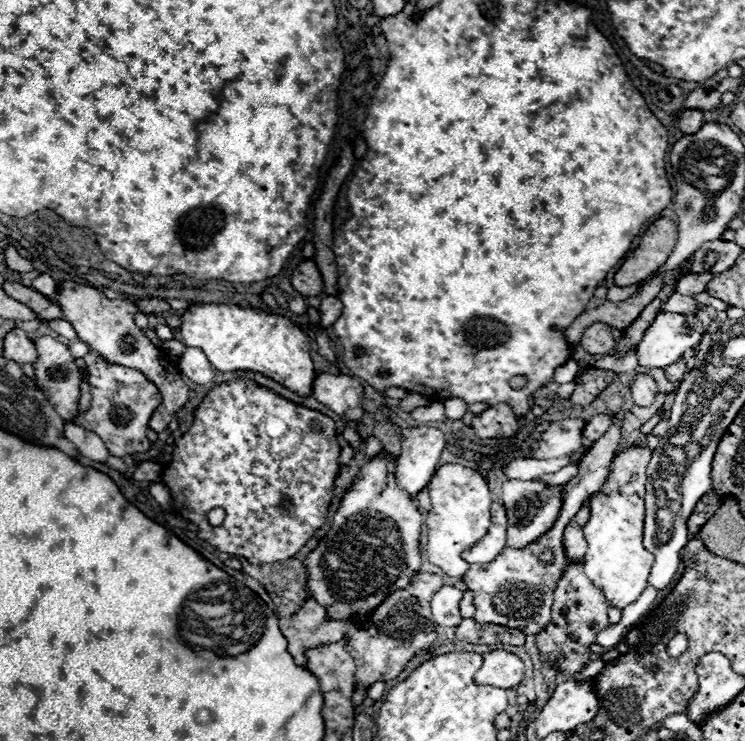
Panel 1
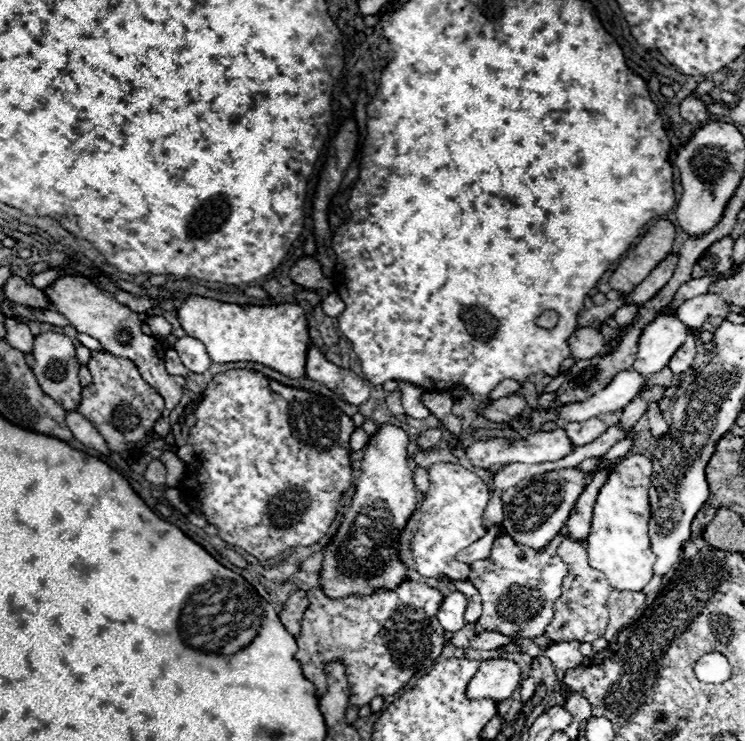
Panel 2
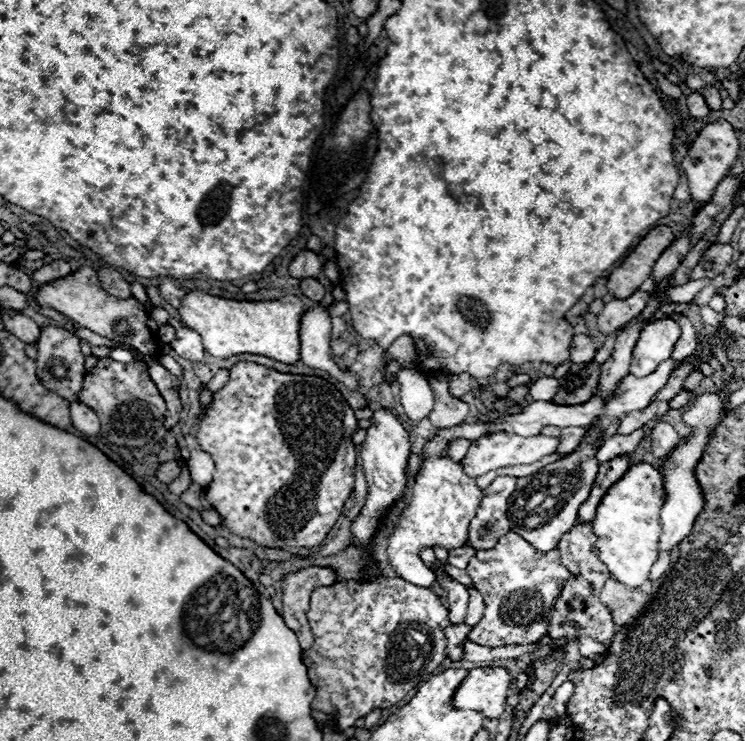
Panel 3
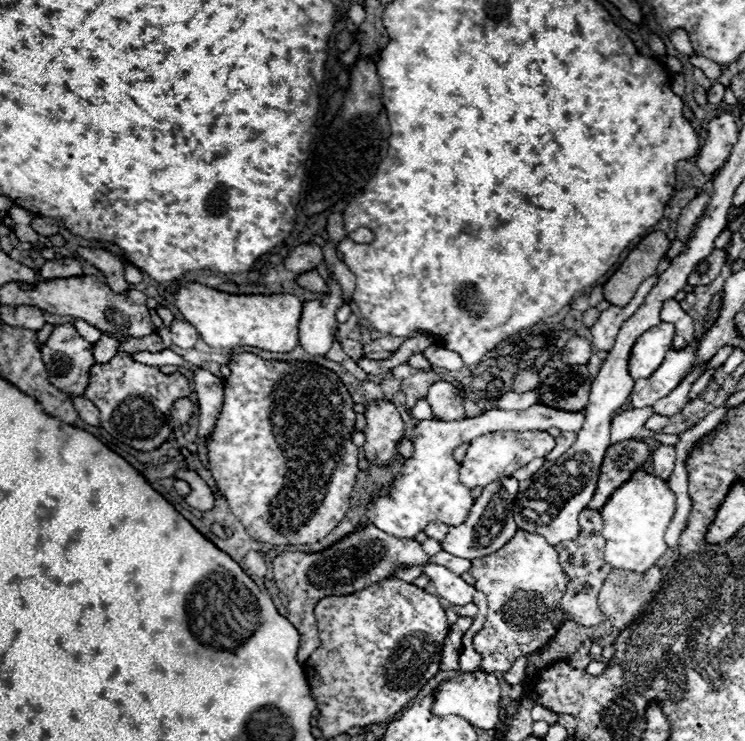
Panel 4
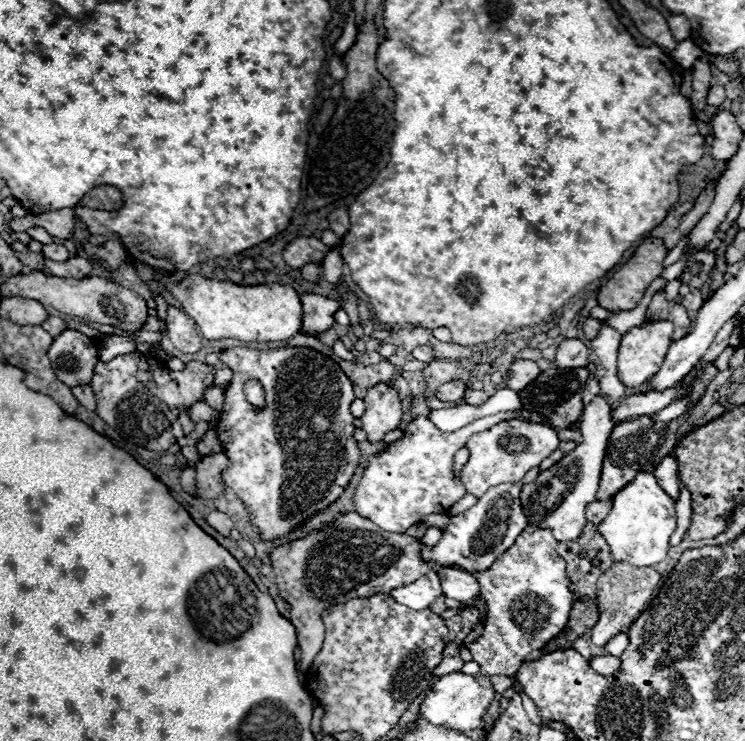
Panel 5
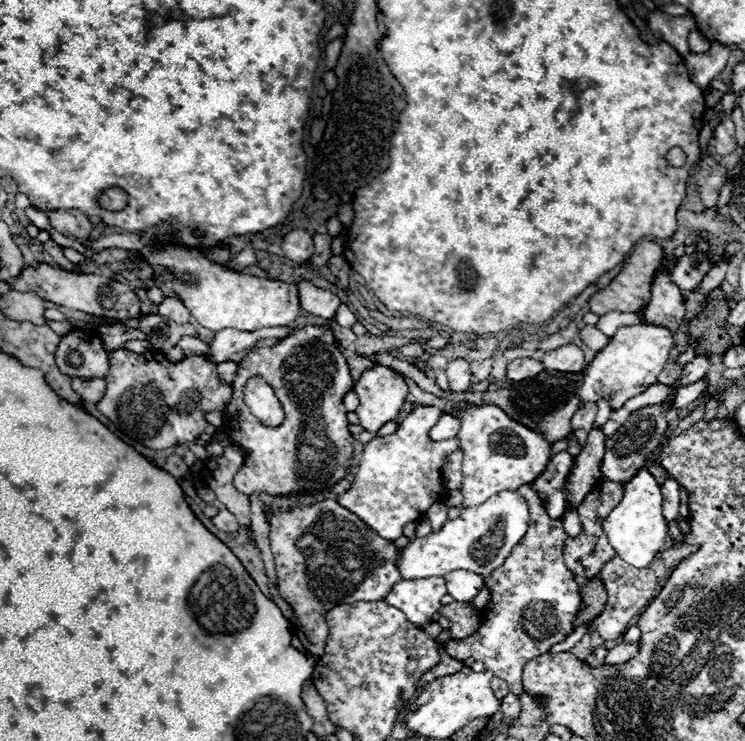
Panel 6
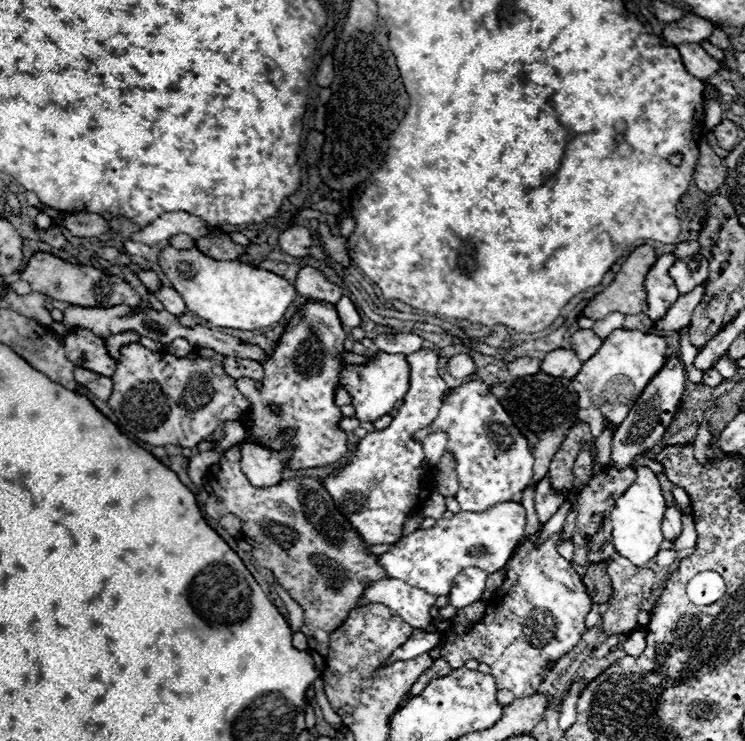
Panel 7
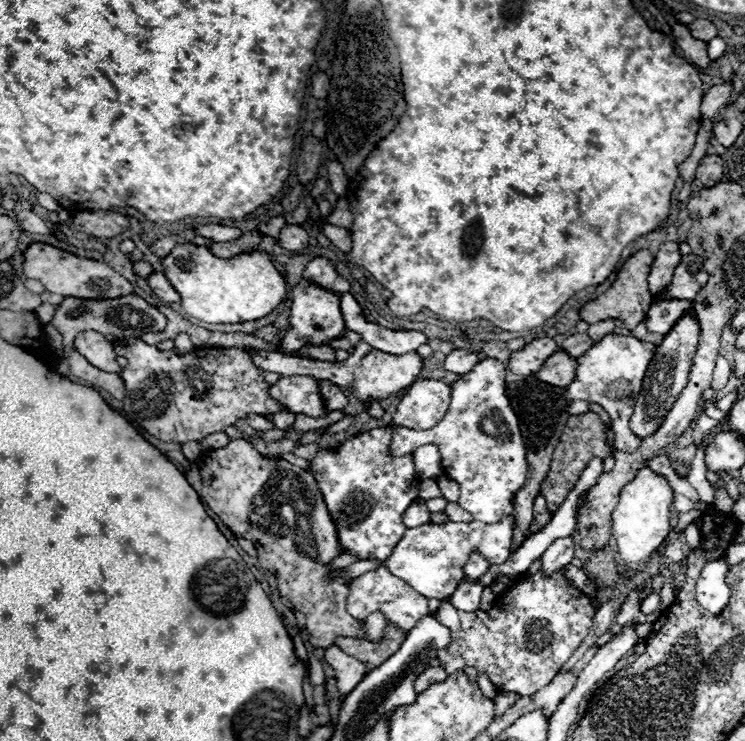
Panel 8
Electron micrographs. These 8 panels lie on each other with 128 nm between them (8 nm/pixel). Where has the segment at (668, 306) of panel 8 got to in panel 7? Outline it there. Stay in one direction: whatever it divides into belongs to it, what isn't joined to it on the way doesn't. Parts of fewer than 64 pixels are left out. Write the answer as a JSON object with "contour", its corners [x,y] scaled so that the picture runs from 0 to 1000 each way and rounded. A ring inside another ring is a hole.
{"contour":[[[942,383],[940,389],[932,389],[929,394],[923,394],[923,399],[913,399],[907,405],[907,410],[902,410],[902,416],[897,418],[897,424],[891,424],[889,432],[883,432],[878,440],[883,445],[891,445],[891,448],[910,448],[918,440],[923,440],[926,429],[929,429],[929,421],[934,418],[937,408],[942,405],[945,386],[948,383]]]}

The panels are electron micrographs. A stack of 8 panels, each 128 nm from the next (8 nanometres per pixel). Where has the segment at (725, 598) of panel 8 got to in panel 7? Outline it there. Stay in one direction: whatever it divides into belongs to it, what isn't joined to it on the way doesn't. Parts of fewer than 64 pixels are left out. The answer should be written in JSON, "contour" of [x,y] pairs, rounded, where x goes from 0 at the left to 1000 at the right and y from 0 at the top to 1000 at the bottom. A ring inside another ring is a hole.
{"contour":[[[948,769],[934,775],[926,785],[923,785],[923,807],[937,815],[937,818],[953,818],[961,810],[966,810],[974,802],[974,785],[972,780],[958,772],[958,769]]]}

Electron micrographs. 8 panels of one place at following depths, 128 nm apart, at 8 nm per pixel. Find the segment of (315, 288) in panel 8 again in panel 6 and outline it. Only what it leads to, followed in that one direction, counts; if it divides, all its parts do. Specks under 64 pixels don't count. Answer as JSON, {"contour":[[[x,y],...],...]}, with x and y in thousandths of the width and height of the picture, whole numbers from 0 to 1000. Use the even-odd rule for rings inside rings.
{"contour":[[[413,437],[413,440],[395,443],[392,451],[379,456],[370,467],[346,470],[336,480],[330,480],[322,489],[319,505],[311,516],[311,545],[306,545],[306,551],[301,556],[301,570],[298,570],[303,586],[314,594],[314,599],[319,605],[330,607],[336,615],[328,623],[328,629],[319,634],[319,640],[314,642],[314,656],[333,669],[344,661],[354,664],[354,667],[365,667],[365,669],[379,669],[379,667],[403,664],[403,661],[432,661],[432,659],[446,656],[454,648],[459,648],[472,629],[472,610],[475,610],[475,591],[467,580],[464,551],[459,545],[459,537],[464,529],[472,526],[472,518],[475,516],[470,507],[467,489],[454,470],[454,459],[451,459],[443,437],[435,437],[435,440]],[[338,507],[352,507],[368,526],[370,537],[376,540],[376,545],[384,556],[384,567],[376,575],[370,575],[370,578],[354,575],[333,553],[333,548],[328,543],[328,521]]]}

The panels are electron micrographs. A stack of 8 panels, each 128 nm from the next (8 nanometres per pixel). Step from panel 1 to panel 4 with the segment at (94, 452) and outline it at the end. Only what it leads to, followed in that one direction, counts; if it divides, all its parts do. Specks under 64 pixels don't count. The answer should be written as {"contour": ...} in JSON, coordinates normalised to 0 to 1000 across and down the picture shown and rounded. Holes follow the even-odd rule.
{"contour":[[[110,532],[97,534],[99,545],[102,545],[102,556],[107,559],[107,564],[121,572],[121,575],[134,575],[134,564],[132,564],[132,551],[126,548],[126,543],[121,543],[118,537],[113,537]]]}

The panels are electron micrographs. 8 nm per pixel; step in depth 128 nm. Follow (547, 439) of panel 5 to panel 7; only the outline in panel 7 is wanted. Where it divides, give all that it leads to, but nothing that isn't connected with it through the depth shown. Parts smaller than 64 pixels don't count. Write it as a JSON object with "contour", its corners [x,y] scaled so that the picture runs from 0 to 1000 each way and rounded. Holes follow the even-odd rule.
{"contour":[[[644,510],[604,526],[580,575],[561,580],[553,591],[566,596],[574,586],[588,580],[601,586],[599,607],[612,618],[611,633],[617,650],[612,675],[623,691],[650,691],[671,677],[682,677],[693,664],[701,664],[711,653],[717,615],[709,596]]]}

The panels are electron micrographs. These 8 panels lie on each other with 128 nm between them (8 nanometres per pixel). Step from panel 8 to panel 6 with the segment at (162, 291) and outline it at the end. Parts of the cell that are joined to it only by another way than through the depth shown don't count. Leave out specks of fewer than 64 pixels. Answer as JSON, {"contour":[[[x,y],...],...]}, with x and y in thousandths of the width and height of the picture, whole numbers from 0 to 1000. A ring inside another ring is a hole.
{"contour":[[[220,402],[212,410],[212,424],[234,432],[236,437],[247,437],[247,435],[258,432],[258,424],[252,421],[252,416],[239,402]]]}

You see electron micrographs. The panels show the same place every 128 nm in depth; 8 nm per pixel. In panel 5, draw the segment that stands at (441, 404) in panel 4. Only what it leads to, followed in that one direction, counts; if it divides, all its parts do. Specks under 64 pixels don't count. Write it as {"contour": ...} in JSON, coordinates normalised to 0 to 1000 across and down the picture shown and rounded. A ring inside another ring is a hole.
{"contour":[[[607,513],[607,516],[593,518],[593,521],[585,526],[585,534],[588,534],[591,540],[612,543],[612,540],[620,540],[620,537],[623,537],[623,529],[626,529],[626,518],[623,518],[620,513]]]}

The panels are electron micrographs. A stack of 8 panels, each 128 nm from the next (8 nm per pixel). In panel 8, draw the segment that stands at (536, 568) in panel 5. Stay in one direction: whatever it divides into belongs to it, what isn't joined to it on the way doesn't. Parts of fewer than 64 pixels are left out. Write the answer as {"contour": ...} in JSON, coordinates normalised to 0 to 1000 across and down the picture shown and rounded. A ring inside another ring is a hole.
{"contour":[[[754,769],[744,772],[736,783],[725,772],[701,777],[677,807],[663,810],[655,826],[609,823],[593,812],[588,834],[604,848],[607,869],[591,880],[588,891],[599,910],[636,899],[658,915],[668,934],[714,939],[752,907],[754,896],[789,858],[797,826],[795,810],[768,791]]]}

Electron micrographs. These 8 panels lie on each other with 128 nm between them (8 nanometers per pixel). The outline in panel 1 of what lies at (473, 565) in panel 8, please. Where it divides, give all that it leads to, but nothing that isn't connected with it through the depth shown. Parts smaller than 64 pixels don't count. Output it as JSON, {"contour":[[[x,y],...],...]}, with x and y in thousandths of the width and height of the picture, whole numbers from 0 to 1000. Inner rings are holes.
{"contour":[[[593,791],[588,802],[580,804],[580,831],[588,845],[613,846],[620,839],[617,831],[617,810],[620,796],[609,791]]]}

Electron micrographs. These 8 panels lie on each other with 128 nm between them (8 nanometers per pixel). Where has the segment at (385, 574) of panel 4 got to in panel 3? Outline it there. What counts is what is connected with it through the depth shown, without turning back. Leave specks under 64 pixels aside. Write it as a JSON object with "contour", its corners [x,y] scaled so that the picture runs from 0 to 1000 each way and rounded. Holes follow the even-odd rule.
{"contour":[[[612,740],[612,742],[601,745],[601,761],[620,769],[628,764],[634,750],[639,750],[639,745],[634,745],[634,740]],[[413,764],[413,767],[403,767],[400,772],[387,772],[379,777],[376,783],[381,799],[379,834],[384,837],[387,848],[397,853],[405,877],[413,877],[421,869],[421,856],[411,831],[416,823],[416,802],[427,791],[446,791],[451,785],[454,785],[451,772],[435,764]]]}

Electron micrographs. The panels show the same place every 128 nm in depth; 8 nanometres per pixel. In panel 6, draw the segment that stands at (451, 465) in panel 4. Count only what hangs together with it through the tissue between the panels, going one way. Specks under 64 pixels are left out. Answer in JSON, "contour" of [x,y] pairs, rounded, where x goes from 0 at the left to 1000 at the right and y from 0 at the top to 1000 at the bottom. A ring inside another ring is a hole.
{"contour":[[[561,548],[534,570],[529,586],[499,591],[486,607],[486,623],[470,661],[454,669],[454,677],[462,686],[478,694],[518,729],[537,726],[542,707],[566,699],[569,688],[596,669],[591,632],[599,613],[615,607],[615,590],[596,596],[580,596],[574,583],[588,570],[588,564],[591,551]]]}

